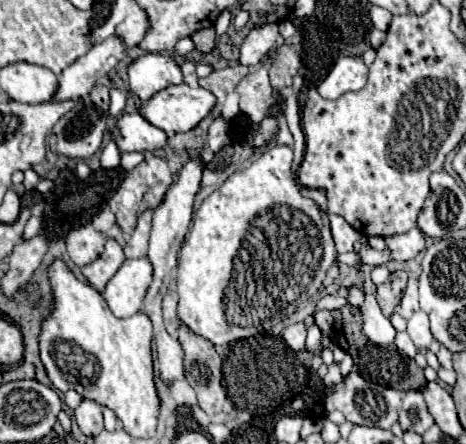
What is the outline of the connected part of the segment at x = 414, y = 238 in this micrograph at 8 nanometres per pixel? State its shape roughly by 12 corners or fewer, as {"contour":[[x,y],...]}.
{"contour":[[418,228],[388,236],[394,260],[406,262],[424,250],[426,236]]}

